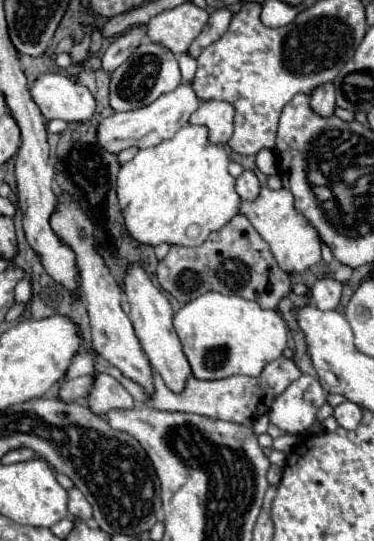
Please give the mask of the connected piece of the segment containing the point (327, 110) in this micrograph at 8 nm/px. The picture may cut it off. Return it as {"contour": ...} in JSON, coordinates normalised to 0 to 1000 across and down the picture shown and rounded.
{"contour":[[[890,153],[853,157],[832,172],[832,198],[837,198],[837,205],[848,205],[864,216],[890,213],[890,201],[896,201],[896,165],[890,165]]]}

